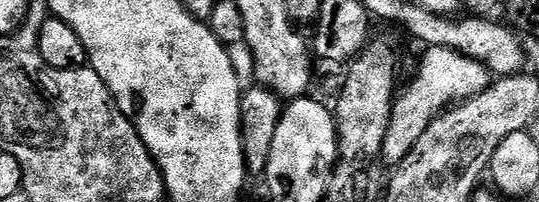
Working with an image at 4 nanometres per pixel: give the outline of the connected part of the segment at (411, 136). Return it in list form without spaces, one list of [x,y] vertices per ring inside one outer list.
[[[427,47],[424,52],[416,78],[393,101],[390,127],[383,142],[383,159],[390,166],[400,164],[412,153],[418,139],[422,138],[440,113],[454,103],[477,96],[492,83],[492,75],[484,64],[452,48]]]

